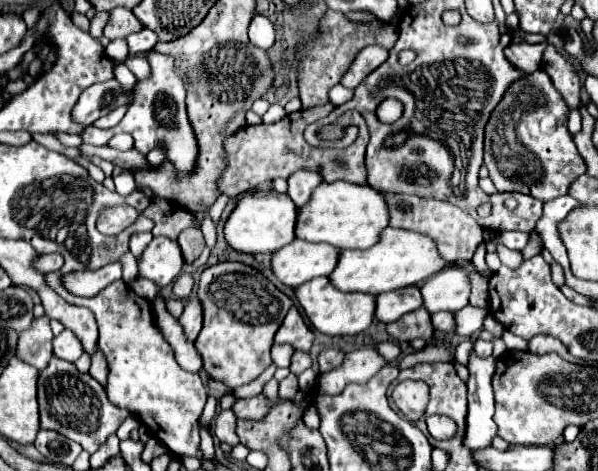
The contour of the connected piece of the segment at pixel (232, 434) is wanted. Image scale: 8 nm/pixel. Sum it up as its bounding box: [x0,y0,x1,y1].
[215,411,239,447]

